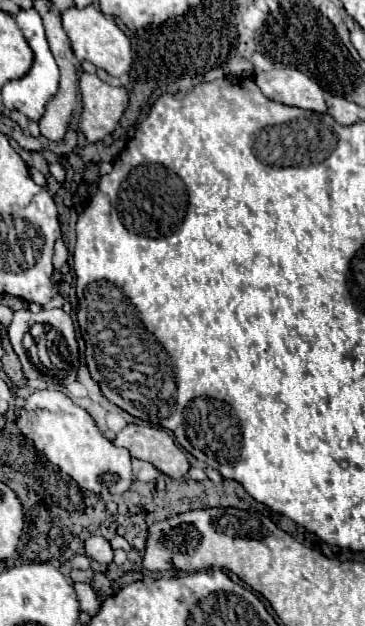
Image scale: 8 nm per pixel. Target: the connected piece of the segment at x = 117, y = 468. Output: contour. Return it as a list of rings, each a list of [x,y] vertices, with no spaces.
[[[33,392],[25,400],[25,406],[17,410],[17,426],[29,440],[35,442],[35,448],[43,452],[53,466],[59,466],[59,470],[69,474],[83,490],[97,494],[123,494],[131,488],[131,454],[125,448],[115,448],[97,430],[89,412],[73,404],[63,392]]]

